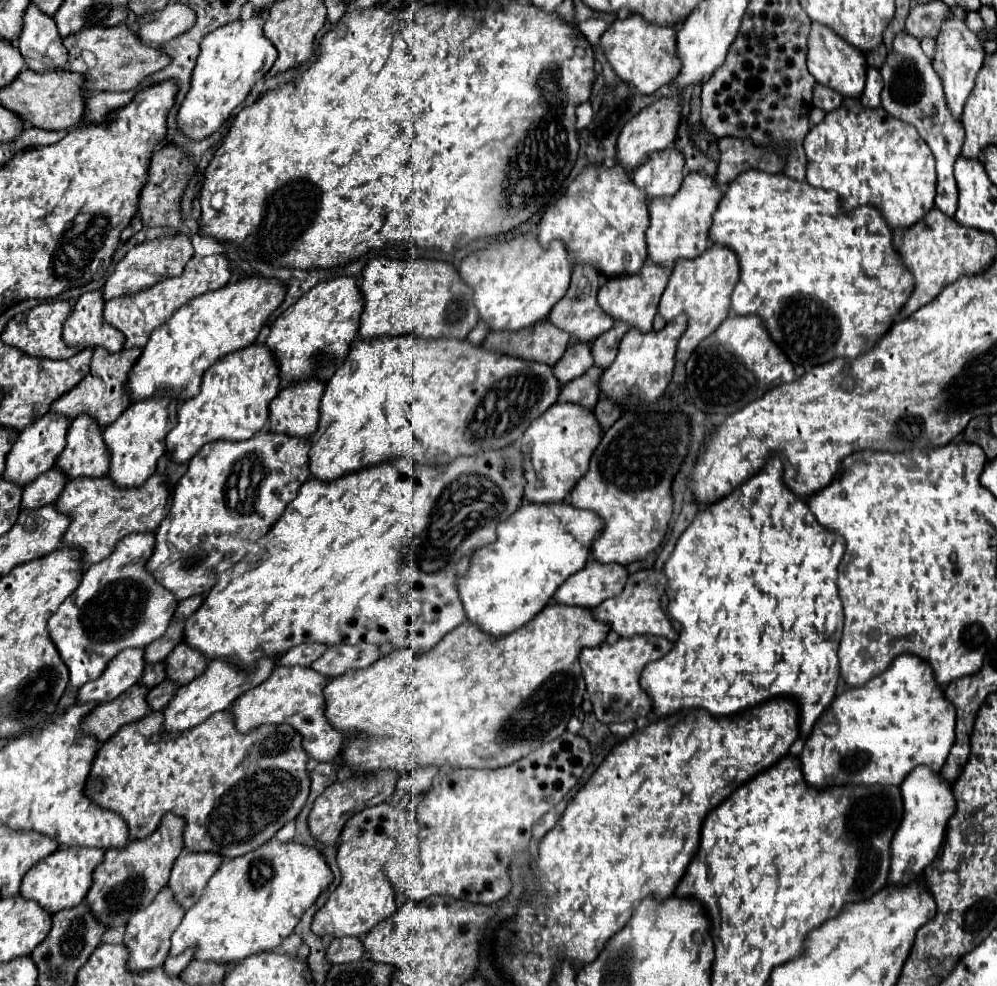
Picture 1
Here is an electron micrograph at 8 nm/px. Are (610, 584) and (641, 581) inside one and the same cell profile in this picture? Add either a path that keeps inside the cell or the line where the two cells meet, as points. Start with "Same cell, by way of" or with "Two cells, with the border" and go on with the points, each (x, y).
Two cells, with the border (591, 609), (597, 608), (608, 598), (618, 596), (624, 589), (629, 575)

